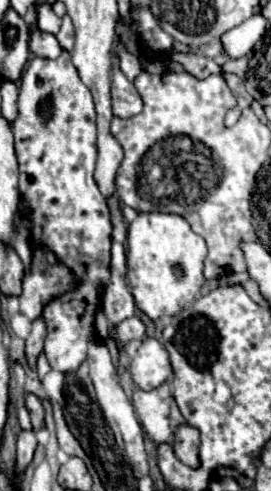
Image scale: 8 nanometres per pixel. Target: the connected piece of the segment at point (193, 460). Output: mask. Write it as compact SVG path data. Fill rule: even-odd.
M182 423L174 429L174 453L184 465L188 465L188 467L198 467L200 465L198 443L200 443L200 437L198 437L196 427L192 427L188 423Z

